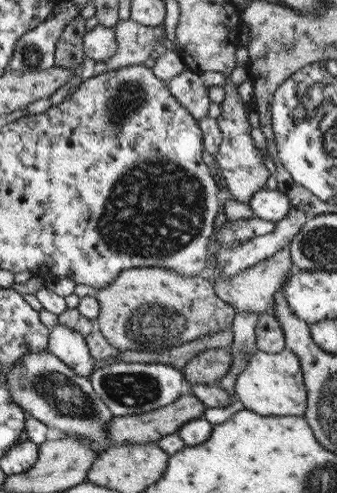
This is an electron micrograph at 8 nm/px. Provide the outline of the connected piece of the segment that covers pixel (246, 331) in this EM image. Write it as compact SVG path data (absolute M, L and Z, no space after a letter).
M236 312L233 318L233 341L229 347L232 363L218 383L229 395L230 403L238 400L234 392L235 377L249 362L249 356L256 351L254 329L259 316L255 312Z

